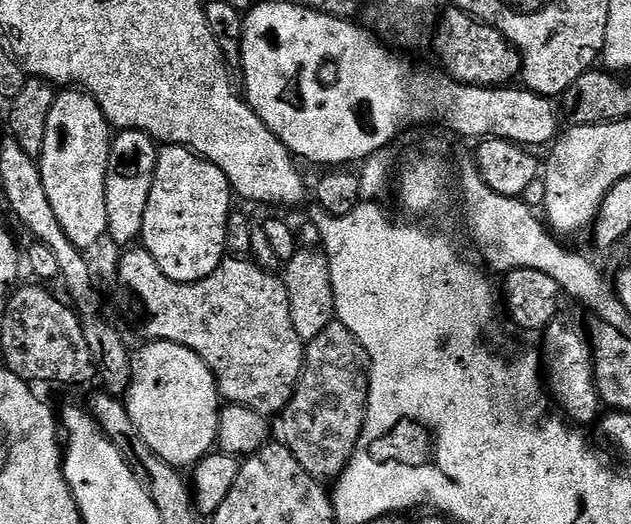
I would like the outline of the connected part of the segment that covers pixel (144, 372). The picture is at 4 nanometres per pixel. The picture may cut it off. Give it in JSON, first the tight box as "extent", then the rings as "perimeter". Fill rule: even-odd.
{"extent":[126,341,222,467],"perimeter":[[[173,341],[147,342],[149,345],[139,354],[135,354],[132,363],[132,381],[128,384],[126,404],[128,414],[134,427],[142,435],[142,439],[166,463],[177,467],[195,466],[197,461],[207,457],[217,448],[218,423],[222,398],[216,386],[216,377],[210,367],[190,347],[179,345]]]}

